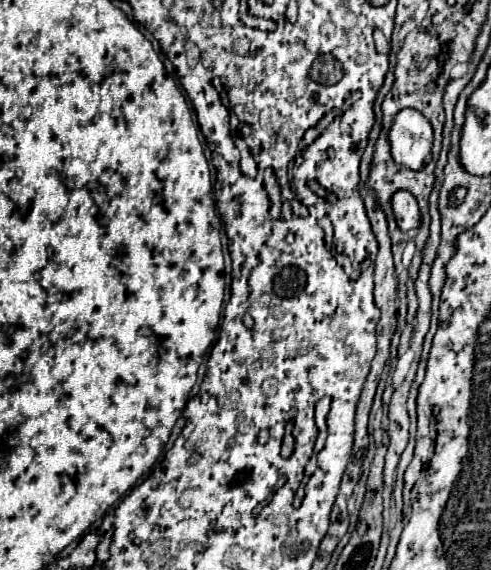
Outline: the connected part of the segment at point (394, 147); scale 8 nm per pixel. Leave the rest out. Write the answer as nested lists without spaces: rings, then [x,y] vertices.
[[[403,109],[395,117],[389,133],[391,155],[395,163],[419,171],[431,155],[433,129],[431,123],[415,109]]]

